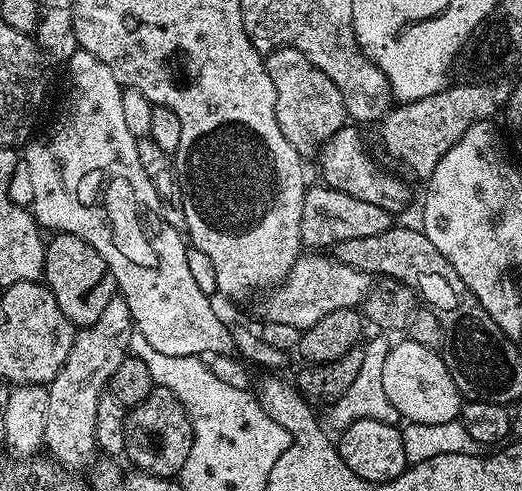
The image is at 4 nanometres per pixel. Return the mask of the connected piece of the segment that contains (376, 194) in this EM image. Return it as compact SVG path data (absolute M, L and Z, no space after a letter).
M346 125L338 133L331 135L328 142L323 144L319 152L319 155L321 154L320 171L324 174L323 182L342 193L350 193L350 197L370 201L370 205L378 205L378 209L399 213L408 203L408 187L398 176L383 171L364 152L364 139L360 136L359 130L361 131L359 126Z

